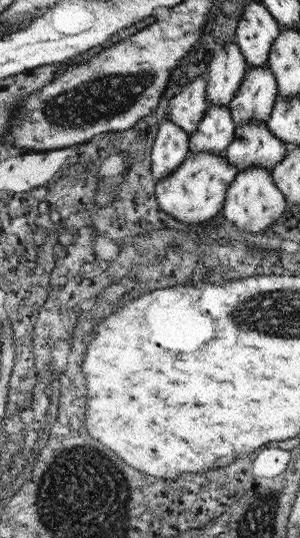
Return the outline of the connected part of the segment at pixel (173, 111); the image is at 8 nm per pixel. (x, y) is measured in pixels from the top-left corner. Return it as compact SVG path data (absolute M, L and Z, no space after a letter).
M197 73L195 81L187 83L187 87L179 95L171 95L167 101L167 119L181 127L187 135L199 129L203 115L207 113L207 79L205 73Z

